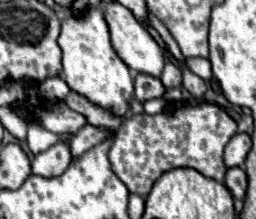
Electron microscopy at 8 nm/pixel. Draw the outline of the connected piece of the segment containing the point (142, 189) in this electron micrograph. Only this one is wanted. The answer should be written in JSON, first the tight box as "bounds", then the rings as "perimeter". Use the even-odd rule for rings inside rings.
{"bounds":[108,103,236,197],"perimeter":[[[212,103],[184,105],[158,115],[132,115],[122,123],[116,133],[108,159],[114,173],[128,187],[128,191],[146,197],[156,179],[176,167],[190,167],[210,179],[222,181],[226,175],[222,153],[226,143],[236,133],[236,121],[222,107]]]}

